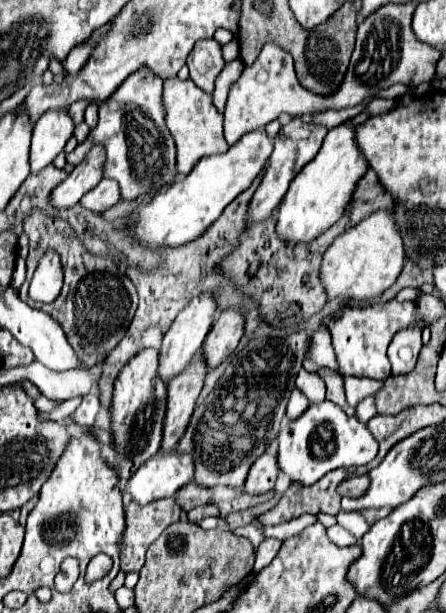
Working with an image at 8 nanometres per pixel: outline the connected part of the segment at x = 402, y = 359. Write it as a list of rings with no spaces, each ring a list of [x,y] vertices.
[[[410,327],[410,329],[402,329],[394,335],[394,339],[388,347],[392,375],[404,375],[404,373],[410,373],[414,369],[418,351],[422,347],[420,331],[422,331],[422,327]]]

